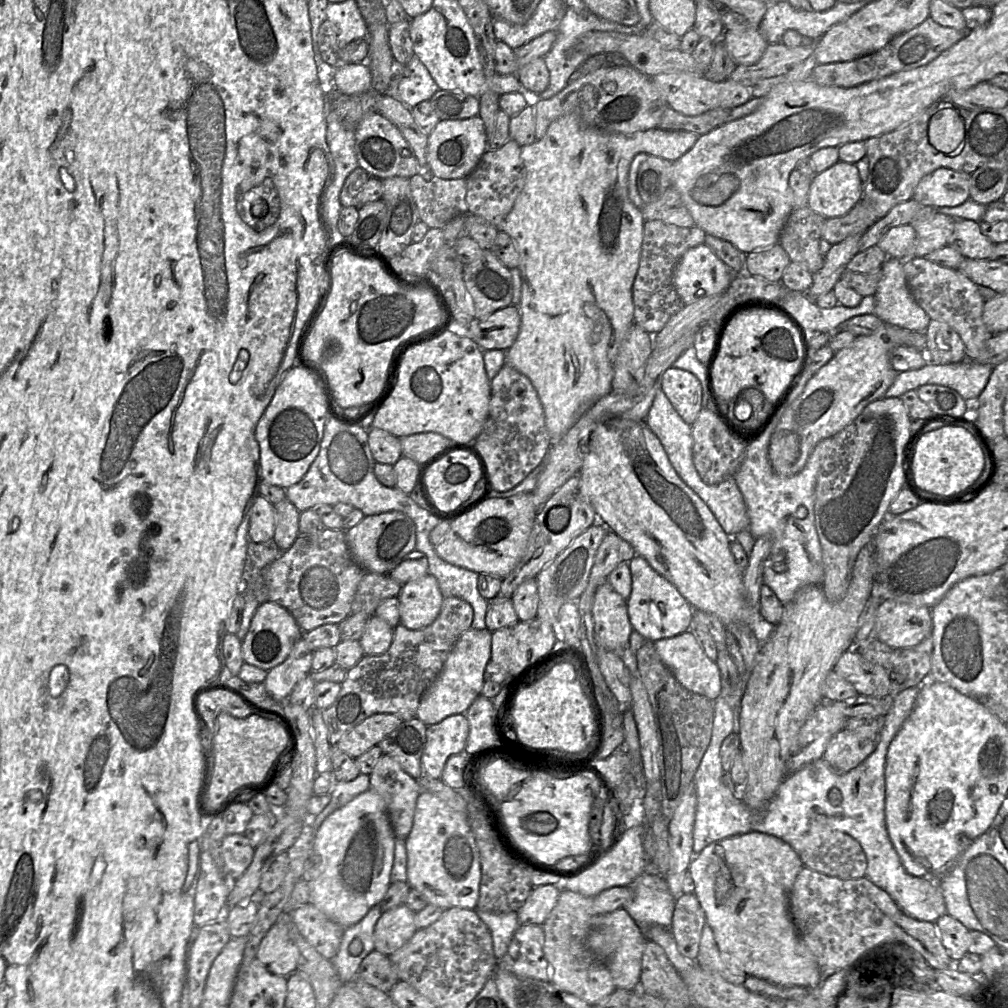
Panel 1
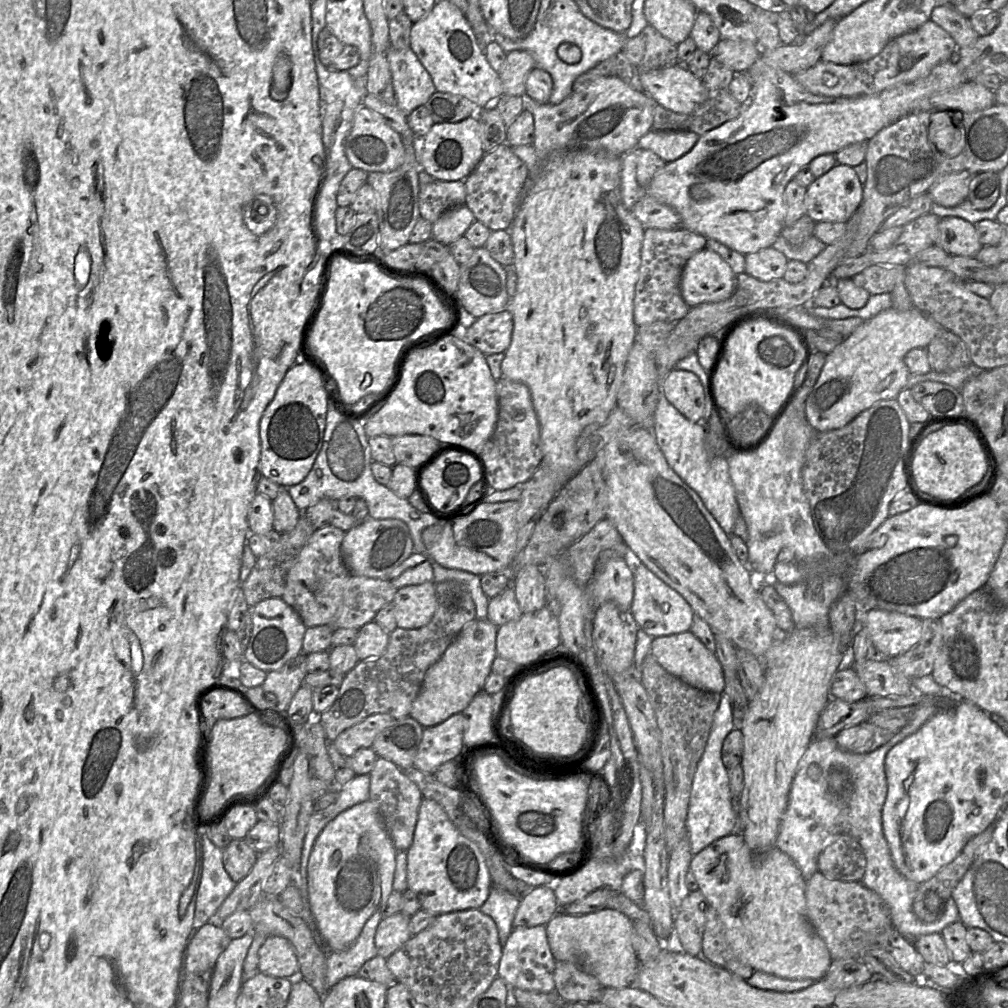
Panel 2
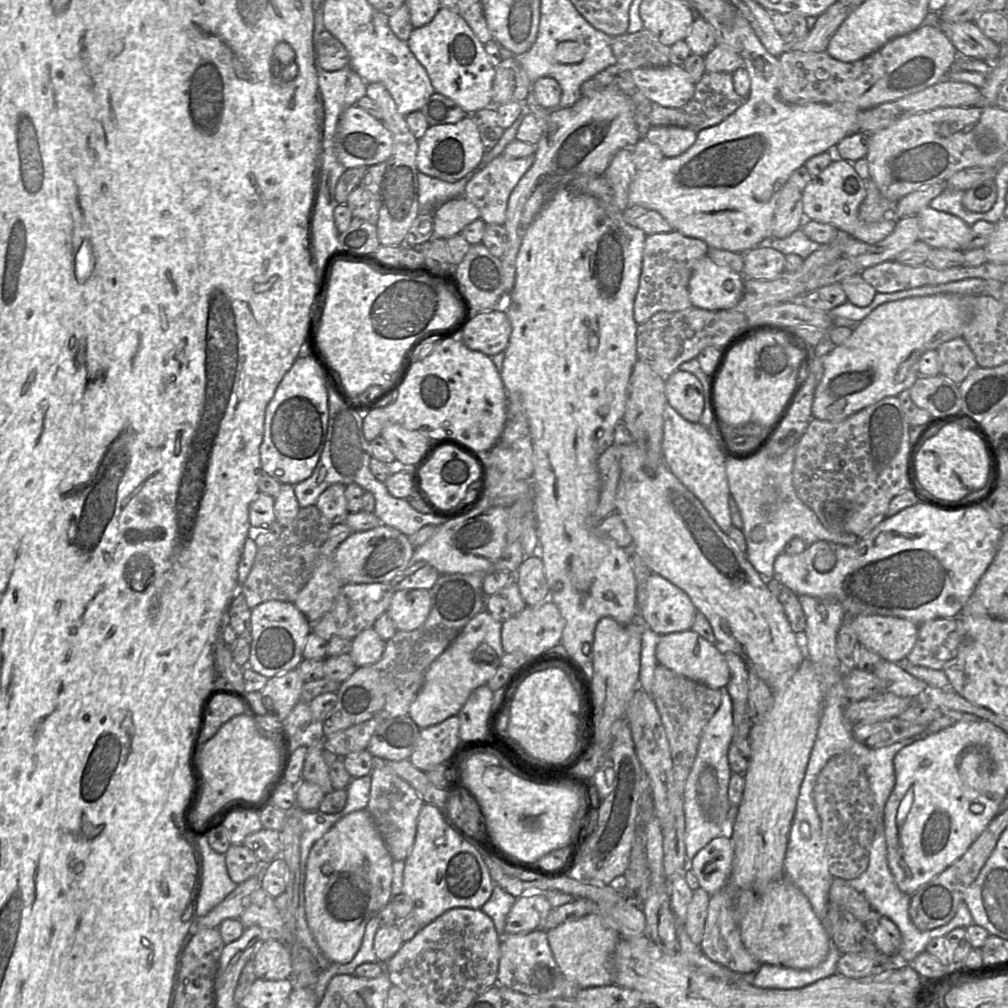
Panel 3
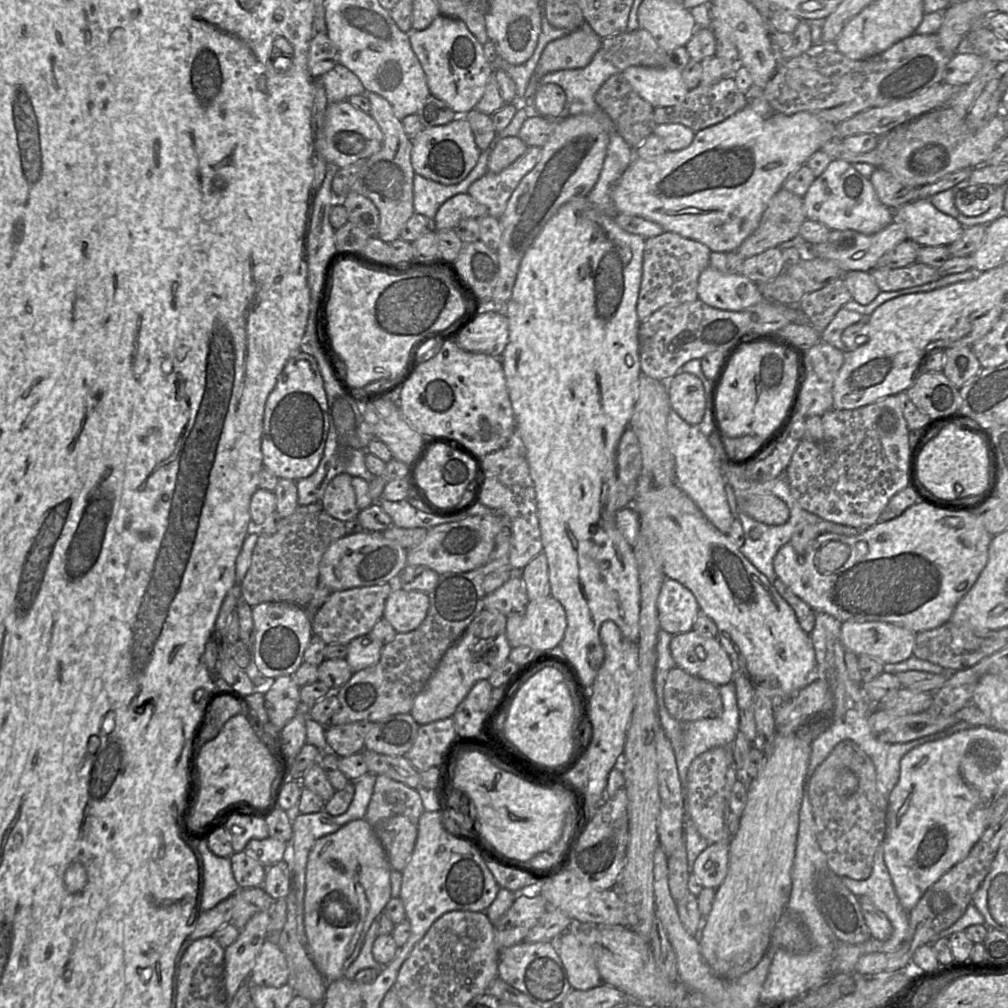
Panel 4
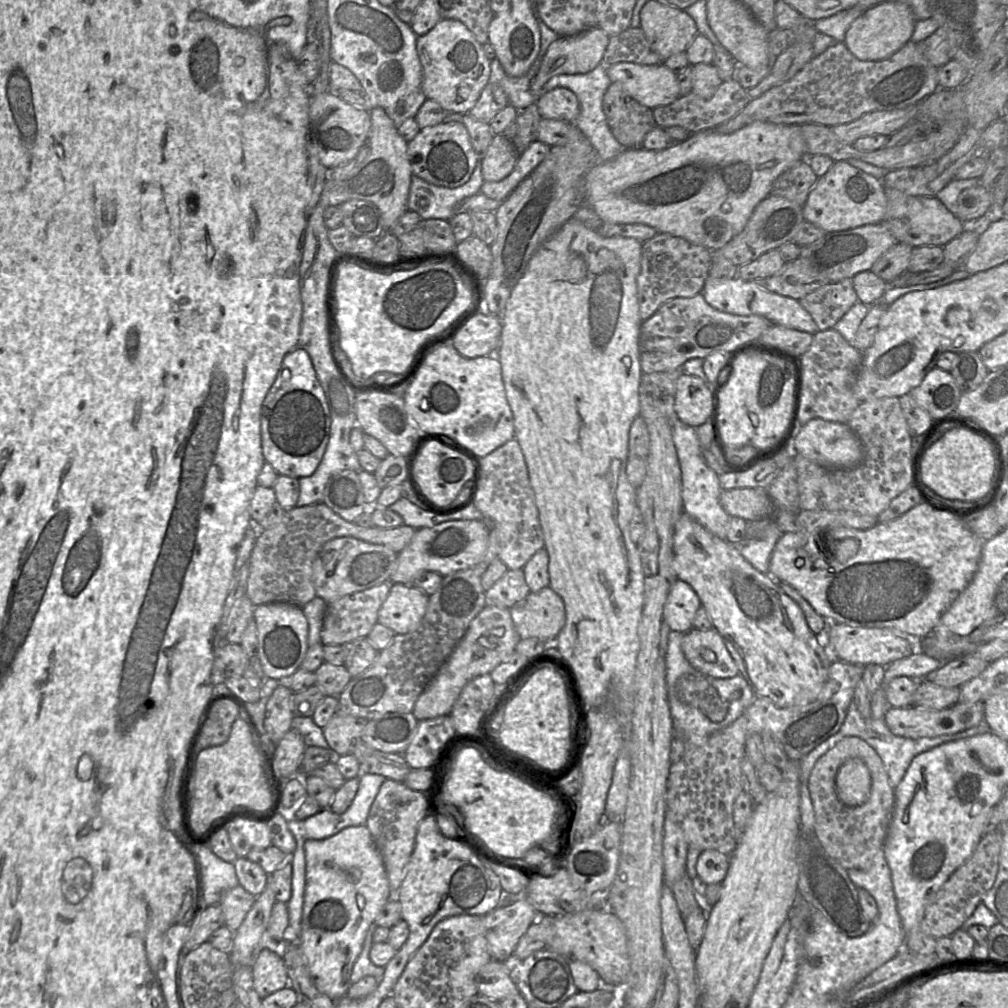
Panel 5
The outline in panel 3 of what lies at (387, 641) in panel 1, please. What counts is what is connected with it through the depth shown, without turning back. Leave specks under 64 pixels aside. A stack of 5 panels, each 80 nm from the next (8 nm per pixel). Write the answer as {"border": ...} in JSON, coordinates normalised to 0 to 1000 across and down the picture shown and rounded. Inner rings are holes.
{"border":[[[370,622],[357,627],[350,633],[349,643],[346,648],[353,662],[373,658],[380,650],[383,637]]]}

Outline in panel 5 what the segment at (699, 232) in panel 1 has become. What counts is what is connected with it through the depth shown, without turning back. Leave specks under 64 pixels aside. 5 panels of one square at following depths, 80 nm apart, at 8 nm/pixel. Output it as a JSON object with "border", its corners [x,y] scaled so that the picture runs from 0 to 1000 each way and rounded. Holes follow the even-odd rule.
{"border":[[[652,231],[638,240],[636,251],[636,269],[632,276],[632,293],[635,313],[638,318],[644,316],[661,299],[673,295],[688,295],[696,290],[705,264],[705,249],[683,240],[682,238],[661,231]]]}

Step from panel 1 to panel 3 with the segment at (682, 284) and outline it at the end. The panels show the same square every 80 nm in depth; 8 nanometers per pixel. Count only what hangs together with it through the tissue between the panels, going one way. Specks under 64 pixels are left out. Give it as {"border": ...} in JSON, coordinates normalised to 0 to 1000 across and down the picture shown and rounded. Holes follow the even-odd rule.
{"border":[[[697,254],[689,261],[683,281],[687,304],[700,308],[728,306],[736,296],[738,277],[736,271]]]}

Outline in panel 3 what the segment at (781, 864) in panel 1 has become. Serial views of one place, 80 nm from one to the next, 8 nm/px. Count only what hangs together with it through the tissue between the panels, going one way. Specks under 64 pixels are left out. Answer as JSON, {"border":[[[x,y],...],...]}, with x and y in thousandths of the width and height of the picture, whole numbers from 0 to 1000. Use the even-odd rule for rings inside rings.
{"border":[[[713,829],[695,842],[687,853],[687,864],[694,881],[704,888],[712,885],[726,865],[728,841],[726,832]],[[780,870],[765,876],[756,886],[736,884],[730,902],[735,932],[755,956],[804,961],[820,949],[823,931],[816,917],[802,891]]]}

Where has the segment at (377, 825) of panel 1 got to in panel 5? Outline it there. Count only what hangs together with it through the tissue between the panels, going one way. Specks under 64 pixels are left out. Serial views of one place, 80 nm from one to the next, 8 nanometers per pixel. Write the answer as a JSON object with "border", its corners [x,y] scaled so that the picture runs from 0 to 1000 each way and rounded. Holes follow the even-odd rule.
{"border":[[[363,818],[341,821],[323,832],[305,833],[302,843],[304,878],[296,938],[314,981],[328,992],[335,993],[344,988],[350,957],[359,943],[364,924],[389,891],[389,884],[380,852]]]}

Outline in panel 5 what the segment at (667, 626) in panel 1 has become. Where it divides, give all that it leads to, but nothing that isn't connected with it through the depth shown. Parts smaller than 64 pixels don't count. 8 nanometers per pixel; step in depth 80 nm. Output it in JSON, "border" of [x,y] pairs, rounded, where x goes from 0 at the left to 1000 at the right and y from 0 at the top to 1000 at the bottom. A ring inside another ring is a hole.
{"border":[[[672,575],[666,581],[658,604],[658,615],[667,626],[681,628],[688,624],[688,616],[695,596],[688,583]]]}

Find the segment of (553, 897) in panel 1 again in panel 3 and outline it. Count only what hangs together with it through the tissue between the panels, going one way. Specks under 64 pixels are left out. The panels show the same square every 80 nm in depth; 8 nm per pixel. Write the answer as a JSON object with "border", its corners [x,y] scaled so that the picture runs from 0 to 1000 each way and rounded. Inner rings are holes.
{"border":[[[540,885],[514,890],[502,910],[501,928],[522,927],[537,921],[548,902]]]}

